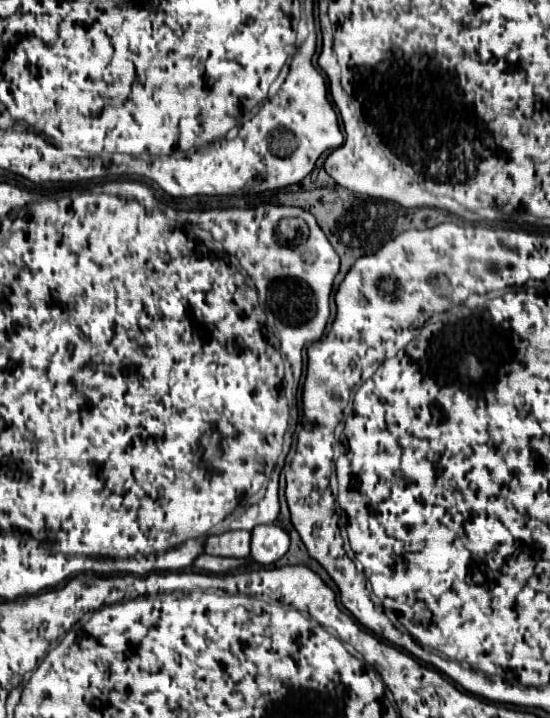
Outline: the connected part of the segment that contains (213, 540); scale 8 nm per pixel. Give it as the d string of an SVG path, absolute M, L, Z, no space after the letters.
M227 531L221 535L211 535L205 539L203 551L219 557L245 559L249 555L249 531Z

